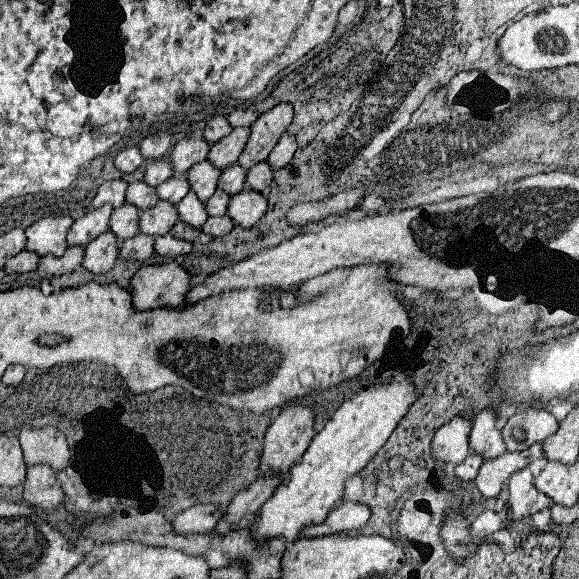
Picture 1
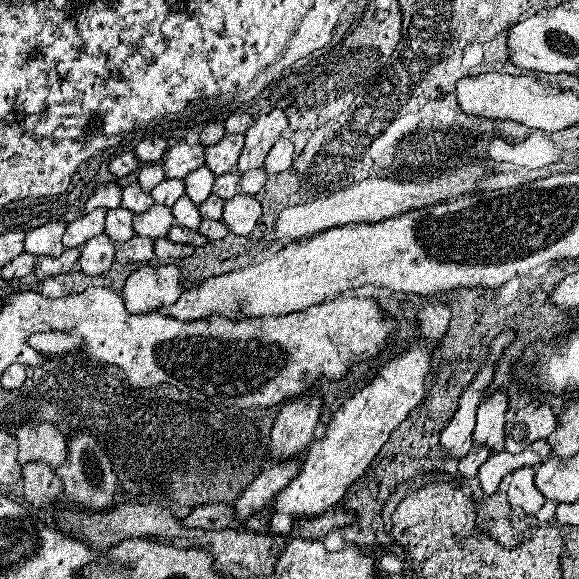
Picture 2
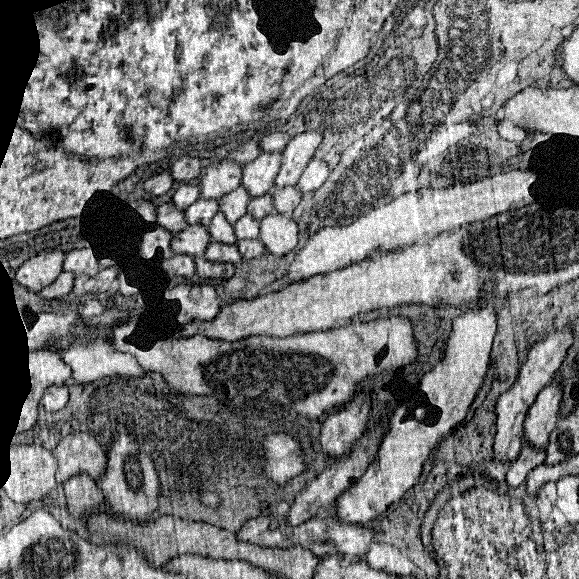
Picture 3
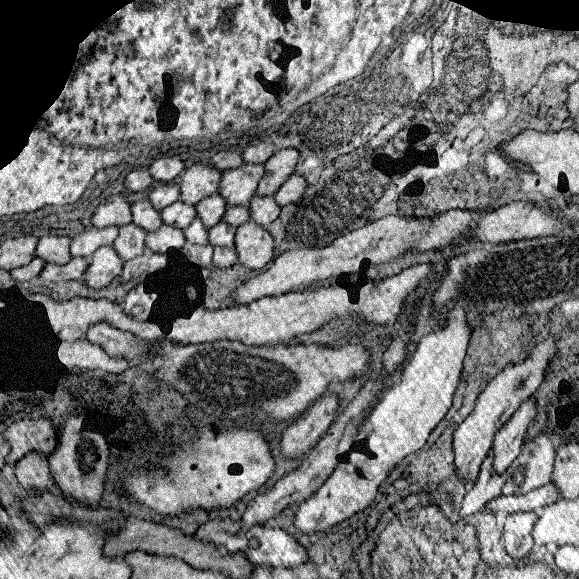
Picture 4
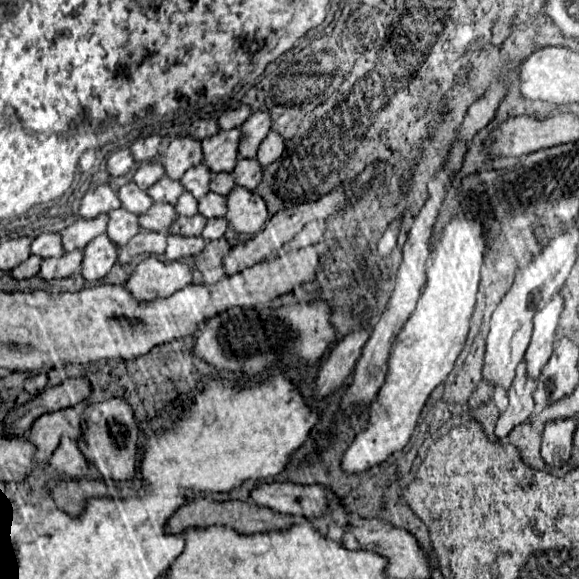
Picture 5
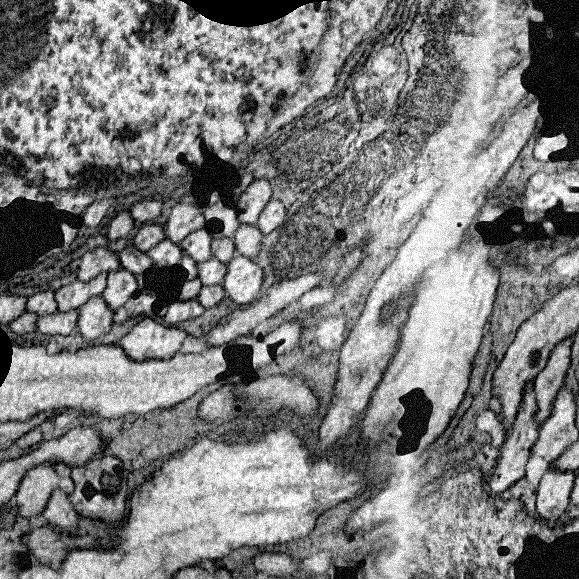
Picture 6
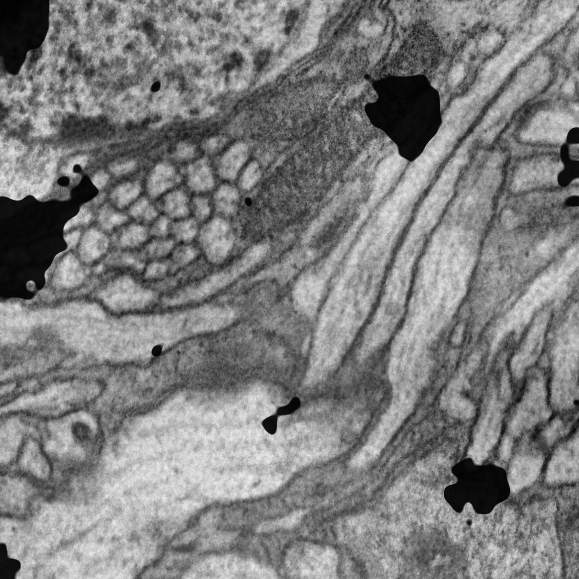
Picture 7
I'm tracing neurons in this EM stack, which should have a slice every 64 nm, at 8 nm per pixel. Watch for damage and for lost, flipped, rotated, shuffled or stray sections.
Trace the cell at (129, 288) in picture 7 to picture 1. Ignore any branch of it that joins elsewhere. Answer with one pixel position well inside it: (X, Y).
(162, 285)

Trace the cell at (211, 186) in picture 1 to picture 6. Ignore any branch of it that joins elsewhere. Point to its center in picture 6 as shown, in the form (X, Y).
(198, 245)

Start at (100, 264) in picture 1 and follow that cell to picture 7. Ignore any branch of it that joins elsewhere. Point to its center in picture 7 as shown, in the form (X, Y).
(70, 274)

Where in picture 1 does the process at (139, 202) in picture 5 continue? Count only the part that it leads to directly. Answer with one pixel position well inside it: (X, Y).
(145, 197)

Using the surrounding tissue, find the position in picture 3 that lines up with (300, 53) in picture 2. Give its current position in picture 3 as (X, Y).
(339, 66)

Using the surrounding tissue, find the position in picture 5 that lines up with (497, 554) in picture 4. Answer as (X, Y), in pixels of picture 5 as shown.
(541, 469)

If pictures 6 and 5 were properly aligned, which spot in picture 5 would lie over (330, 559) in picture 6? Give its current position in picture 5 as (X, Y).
(338, 491)

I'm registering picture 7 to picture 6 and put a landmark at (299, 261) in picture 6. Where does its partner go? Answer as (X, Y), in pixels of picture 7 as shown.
(280, 219)

